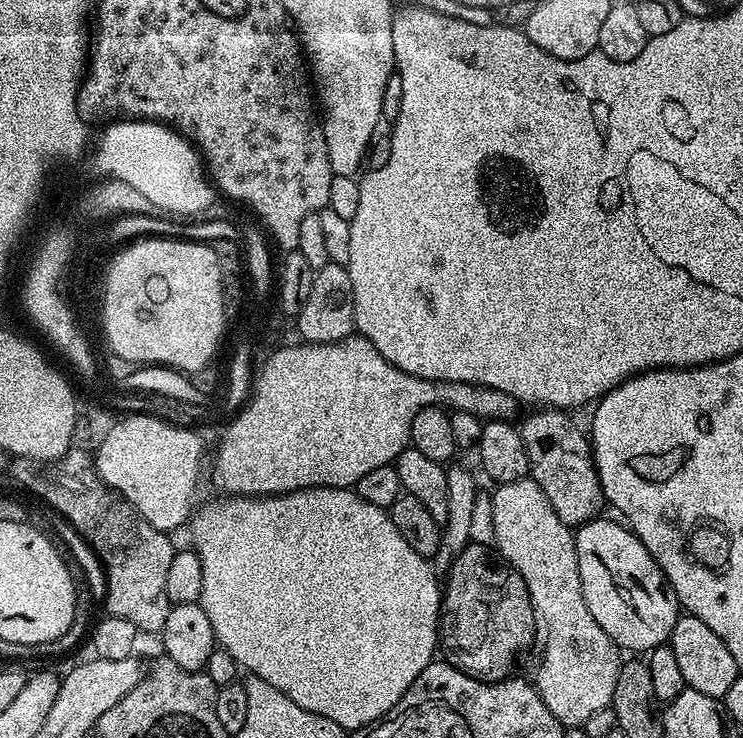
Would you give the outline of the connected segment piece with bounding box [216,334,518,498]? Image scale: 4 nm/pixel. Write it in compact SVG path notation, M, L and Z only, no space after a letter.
M353 334L329 344L309 344L307 342L295 342L289 348L285 346L277 347L275 350L267 353L267 360L261 363L258 368L258 375L254 380L254 391L250 399L255 403L250 410L250 414L244 415L241 424L236 424L236 429L230 430L225 427L222 434L224 437L220 440L220 449L216 452L216 476L220 479L220 484L225 488L225 493L234 496L281 496L287 492L297 492L303 488L352 488L362 477L370 474L370 470L378 470L378 466L392 464L400 456L405 448L409 447L412 438L412 423L414 414L423 408L435 408L437 406L451 410L452 412L465 412L479 416L481 420L487 422L490 420L513 419L518 408L516 401L510 394L502 390L494 390L490 386L478 386L477 384L467 384L466 382L446 382L445 380L427 380L418 378L416 374L406 374L406 370L398 370L382 354L378 354L375 344L371 344L368 339L359 334Z

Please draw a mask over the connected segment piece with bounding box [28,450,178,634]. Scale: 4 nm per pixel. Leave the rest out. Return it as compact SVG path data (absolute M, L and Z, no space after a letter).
M70 450L55 466L32 466L28 472L28 484L49 504L57 508L72 523L72 528L96 551L98 559L104 563L104 576L108 579L108 593L104 596L107 615L114 618L126 618L126 622L134 622L137 633L163 633L168 617L170 601L166 594L166 578L170 574L170 562L178 550L172 545L173 537L167 532L158 530L136 513L136 509L124 499L120 493L109 488L96 472L91 455Z

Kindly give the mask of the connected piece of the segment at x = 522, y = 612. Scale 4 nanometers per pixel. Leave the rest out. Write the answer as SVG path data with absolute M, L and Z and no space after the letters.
M470 543L458 554L442 584L438 644L442 649L443 659L476 680L507 680L513 675L512 652L526 647L532 636L534 640L536 635L534 610L522 576L504 563L503 559L497 558L491 547Z

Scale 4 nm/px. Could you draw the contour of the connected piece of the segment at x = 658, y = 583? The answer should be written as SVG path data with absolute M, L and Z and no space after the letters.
M597 518L587 520L575 529L576 553L578 554L578 578L582 578L582 598L586 598L586 606L590 606L590 614L594 614L594 622L610 634L617 648L632 652L647 654L659 644L671 641L672 631L677 620L682 615L682 609L674 590L664 577L664 571L658 562L642 546L642 542L631 528L625 526L619 519L604 520Z

